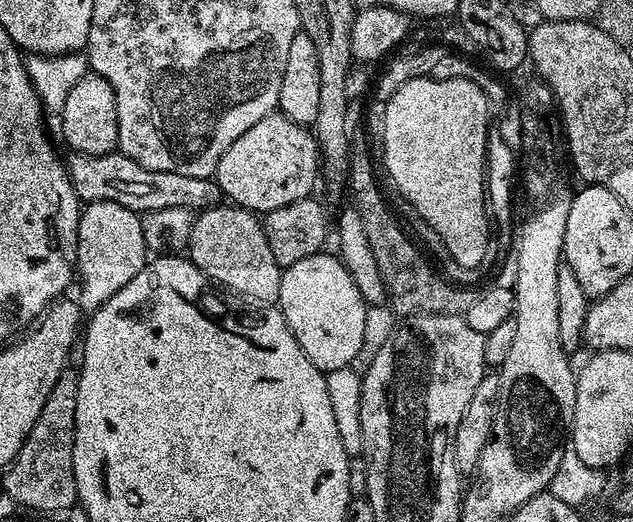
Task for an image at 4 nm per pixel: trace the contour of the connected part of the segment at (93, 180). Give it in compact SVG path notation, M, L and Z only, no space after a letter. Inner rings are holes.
M119 150L105 156L72 154L69 157L66 160L68 177L72 179L76 195L84 202L118 202L118 206L126 206L132 212L143 214L167 208L203 210L217 207L222 200L222 193L215 179L190 178L190 174L146 170L146 166L138 166L138 162L126 158Z

